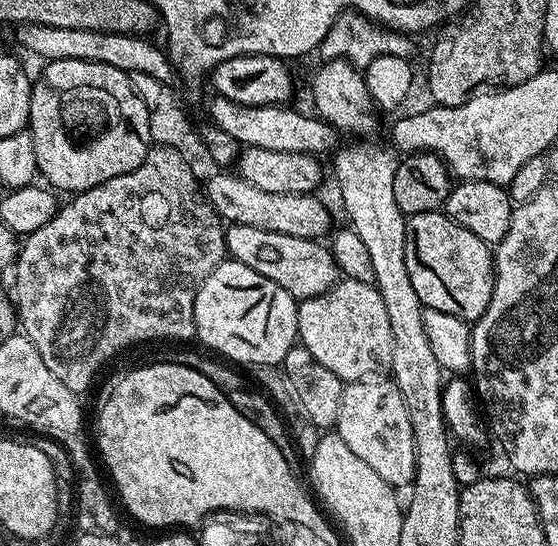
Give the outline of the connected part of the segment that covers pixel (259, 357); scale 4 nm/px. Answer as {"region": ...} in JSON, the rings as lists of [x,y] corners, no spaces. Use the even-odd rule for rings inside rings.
{"region":[[[226,259],[211,271],[195,295],[196,340],[201,340],[206,350],[214,349],[209,351],[238,366],[280,366],[287,351],[299,341],[298,304],[297,298],[283,291],[279,283],[271,283],[271,279],[259,275],[259,271],[251,271],[243,263]]]}

